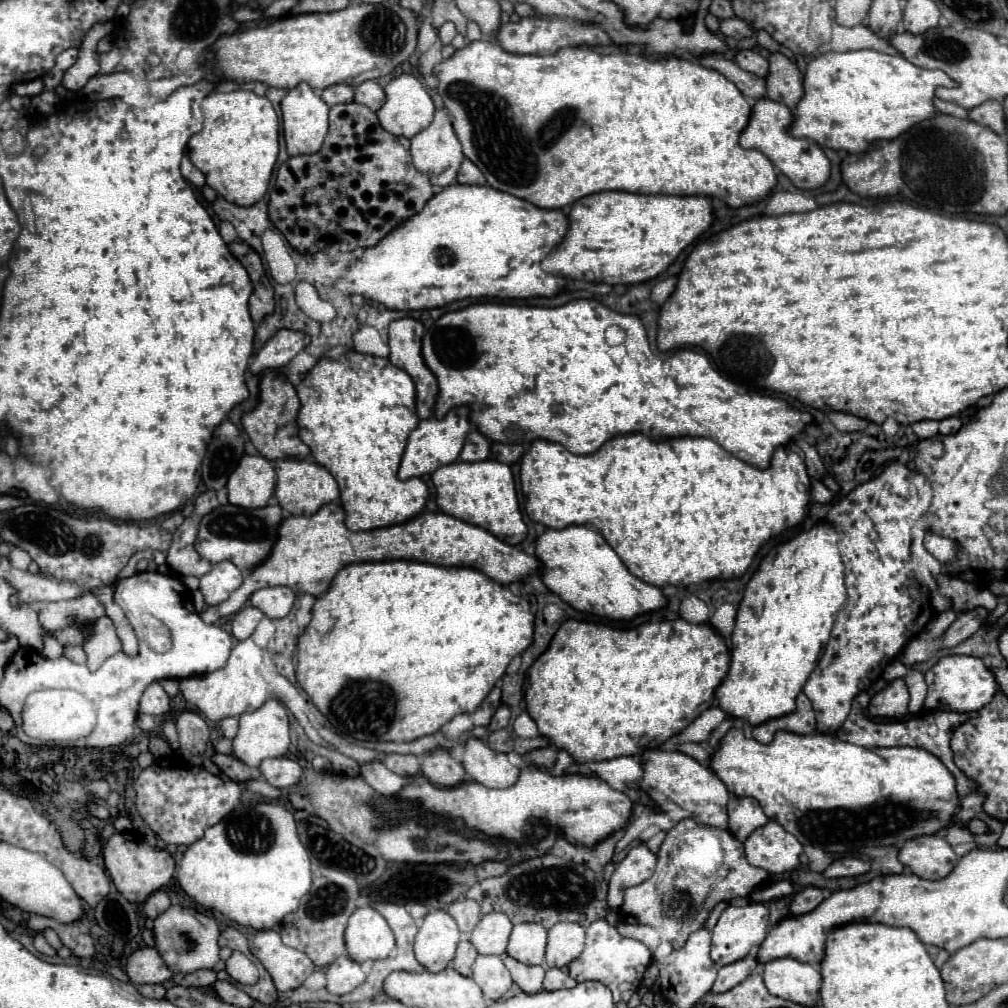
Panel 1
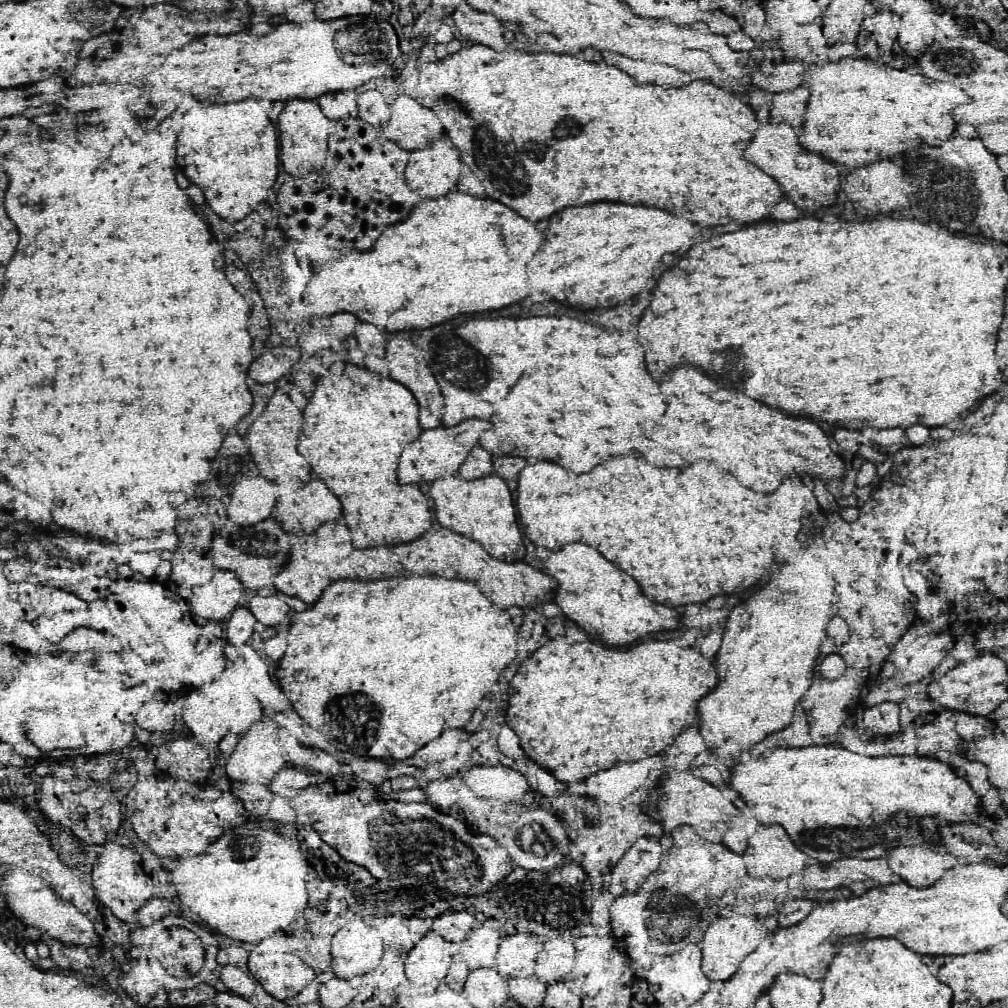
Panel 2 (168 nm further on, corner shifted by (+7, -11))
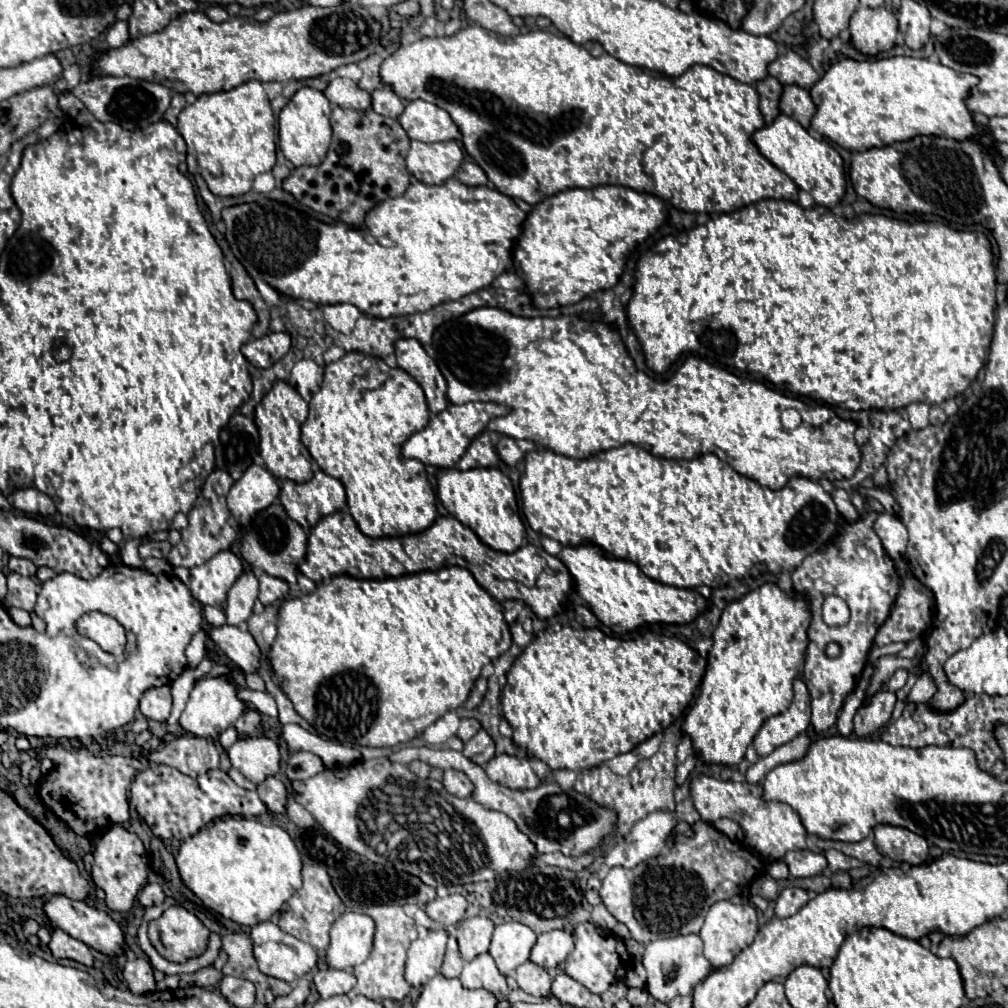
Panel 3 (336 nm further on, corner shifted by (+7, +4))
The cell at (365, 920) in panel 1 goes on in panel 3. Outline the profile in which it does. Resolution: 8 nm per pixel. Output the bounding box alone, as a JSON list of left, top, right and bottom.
[326,912,374,970]

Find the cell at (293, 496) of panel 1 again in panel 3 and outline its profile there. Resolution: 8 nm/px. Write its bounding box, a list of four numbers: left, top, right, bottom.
[280,470,346,532]

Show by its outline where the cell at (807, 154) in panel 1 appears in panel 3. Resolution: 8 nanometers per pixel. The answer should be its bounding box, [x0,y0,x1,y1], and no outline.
[754,114,846,208]

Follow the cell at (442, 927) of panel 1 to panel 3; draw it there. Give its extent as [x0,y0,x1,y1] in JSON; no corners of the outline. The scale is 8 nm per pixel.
[404,930,448,988]

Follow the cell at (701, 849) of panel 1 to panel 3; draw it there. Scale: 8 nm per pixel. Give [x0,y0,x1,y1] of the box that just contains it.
[600,822,764,944]

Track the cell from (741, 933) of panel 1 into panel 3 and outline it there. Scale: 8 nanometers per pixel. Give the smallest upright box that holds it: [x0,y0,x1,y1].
[700,902,758,968]

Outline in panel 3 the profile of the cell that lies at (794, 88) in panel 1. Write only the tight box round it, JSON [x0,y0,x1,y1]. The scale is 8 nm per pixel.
[780,86,816,128]

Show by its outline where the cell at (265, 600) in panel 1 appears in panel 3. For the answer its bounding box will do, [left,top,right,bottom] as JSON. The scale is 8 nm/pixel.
[258,572,290,606]

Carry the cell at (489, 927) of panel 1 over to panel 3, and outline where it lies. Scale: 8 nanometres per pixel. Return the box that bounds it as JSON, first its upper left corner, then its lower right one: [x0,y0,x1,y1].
[458,916,494,960]

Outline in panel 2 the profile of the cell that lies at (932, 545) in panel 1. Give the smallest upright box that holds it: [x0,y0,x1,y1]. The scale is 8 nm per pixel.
[900,543,920,565]

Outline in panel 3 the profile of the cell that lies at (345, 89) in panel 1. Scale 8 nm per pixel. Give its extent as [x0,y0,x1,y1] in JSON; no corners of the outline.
[326,78,372,110]

